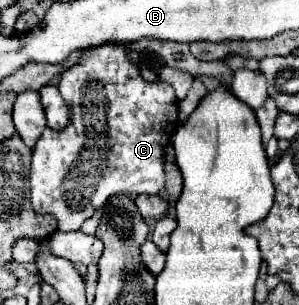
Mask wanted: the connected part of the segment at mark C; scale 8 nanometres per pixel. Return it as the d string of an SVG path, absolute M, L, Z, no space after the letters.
M104 44L104 46L98 46L98 48L92 48L84 54L82 62L68 68L62 78L60 78L60 94L64 98L64 102L68 104L70 108L70 122L64 130L52 130L52 128L46 128L42 132L42 136L38 138L36 146L34 146L34 154L32 154L32 170L30 170L30 192L32 192L32 208L36 214L52 214L56 220L58 220L58 228L64 230L64 232L70 232L70 230L80 230L82 222L92 218L94 212L106 204L106 200L114 194L160 194L164 190L164 146L168 144L170 136L176 132L176 126L178 126L178 98L176 98L176 92L172 88L172 84L166 84L166 82L146 82L138 68L130 62L128 54L126 54L126 48L120 46L120 44Z

